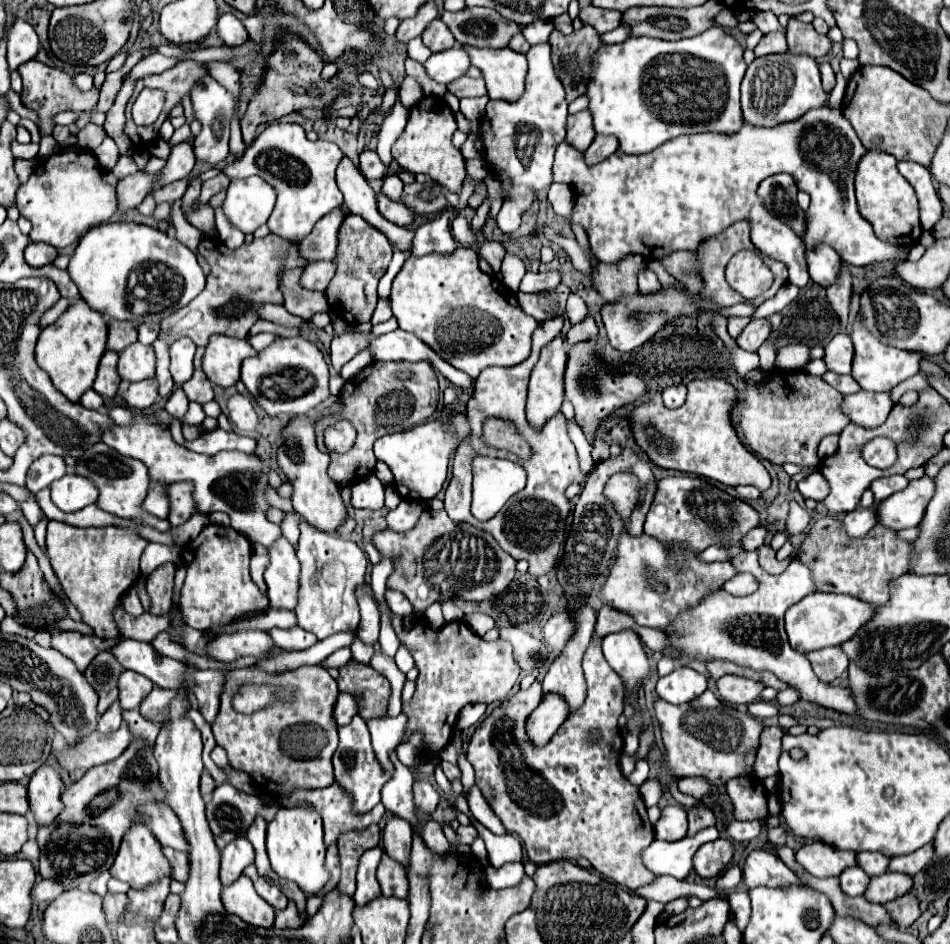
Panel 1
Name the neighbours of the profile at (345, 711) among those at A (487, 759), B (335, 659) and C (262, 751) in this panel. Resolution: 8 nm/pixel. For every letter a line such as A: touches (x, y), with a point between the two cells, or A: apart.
A: apart
B: apart
C: touches (333, 710)

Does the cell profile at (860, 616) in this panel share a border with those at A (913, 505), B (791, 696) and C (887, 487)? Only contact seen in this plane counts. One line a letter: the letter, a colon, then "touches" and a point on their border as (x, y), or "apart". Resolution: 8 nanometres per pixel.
A: apart
B: apart
C: apart

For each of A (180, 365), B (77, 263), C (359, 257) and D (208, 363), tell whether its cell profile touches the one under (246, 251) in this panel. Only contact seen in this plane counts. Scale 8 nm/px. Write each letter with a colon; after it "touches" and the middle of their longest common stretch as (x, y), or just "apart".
A: touches (187, 337)
B: touches (189, 302)
C: apart
D: touches (224, 334)

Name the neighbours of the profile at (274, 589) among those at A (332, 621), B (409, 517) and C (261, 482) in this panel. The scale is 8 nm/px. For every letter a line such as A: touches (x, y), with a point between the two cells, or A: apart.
A: touches (298, 579)
B: apart
C: touches (274, 541)

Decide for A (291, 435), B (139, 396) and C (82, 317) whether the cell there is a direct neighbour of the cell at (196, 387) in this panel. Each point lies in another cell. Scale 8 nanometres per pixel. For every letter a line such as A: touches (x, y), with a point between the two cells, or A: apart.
A: apart
B: apart
C: apart

